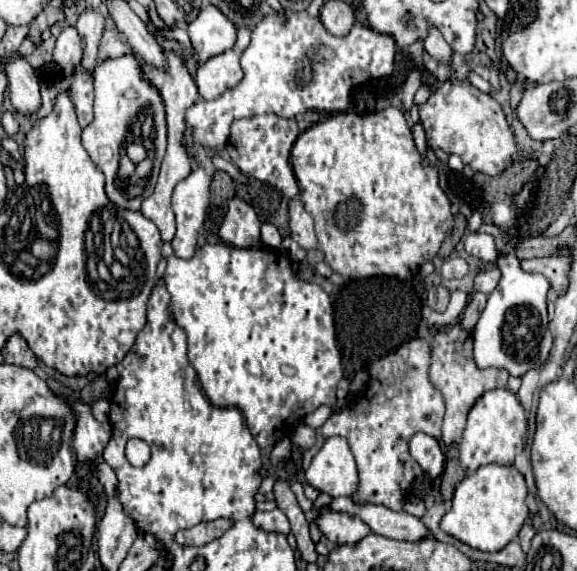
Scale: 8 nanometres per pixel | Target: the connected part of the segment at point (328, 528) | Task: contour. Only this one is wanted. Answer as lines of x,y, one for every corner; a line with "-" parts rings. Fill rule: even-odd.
328,505
322,507
316,513
314,523
318,525
318,529
324,533
324,537
336,545
354,545
358,543
364,535
370,533
368,525
364,521
360,521
360,517
356,515
348,515
348,513
336,513
334,509
330,509

